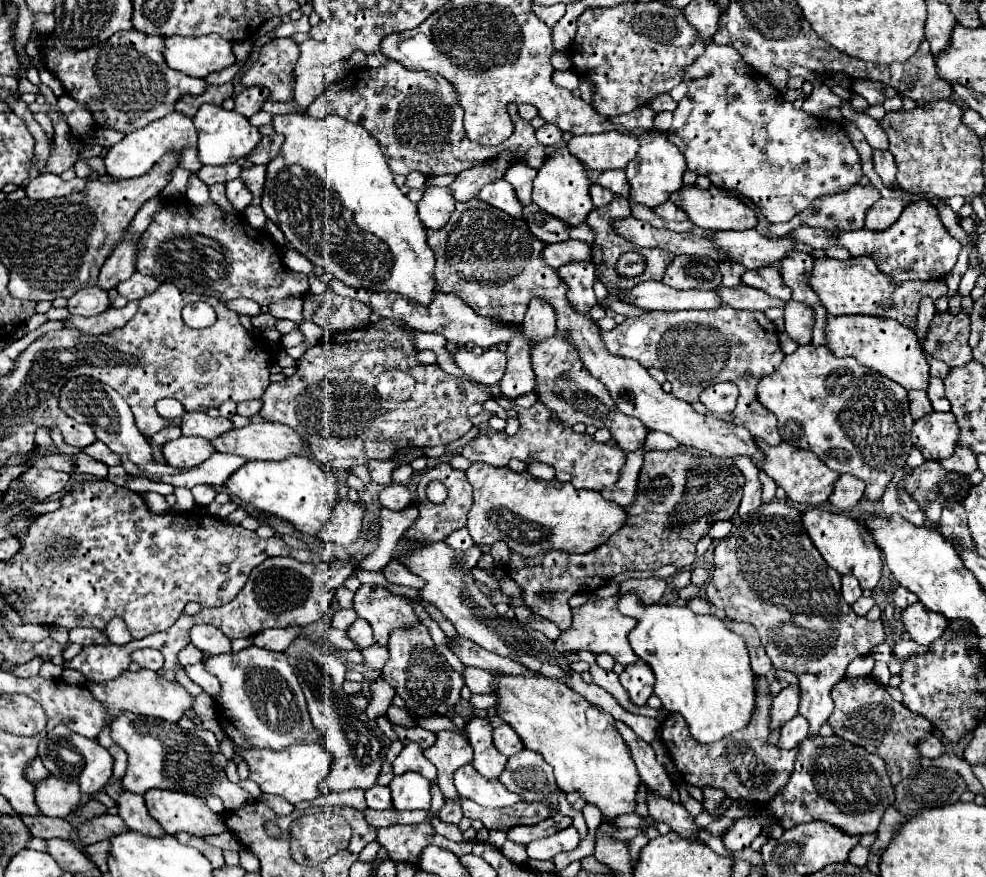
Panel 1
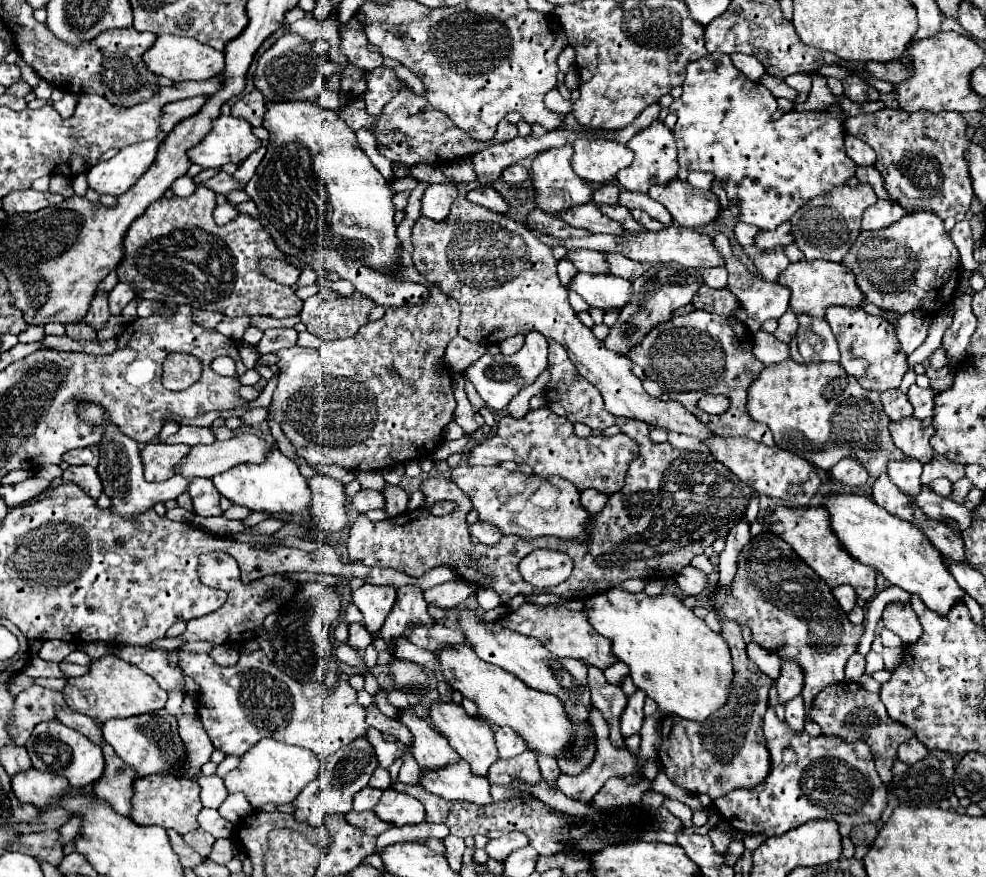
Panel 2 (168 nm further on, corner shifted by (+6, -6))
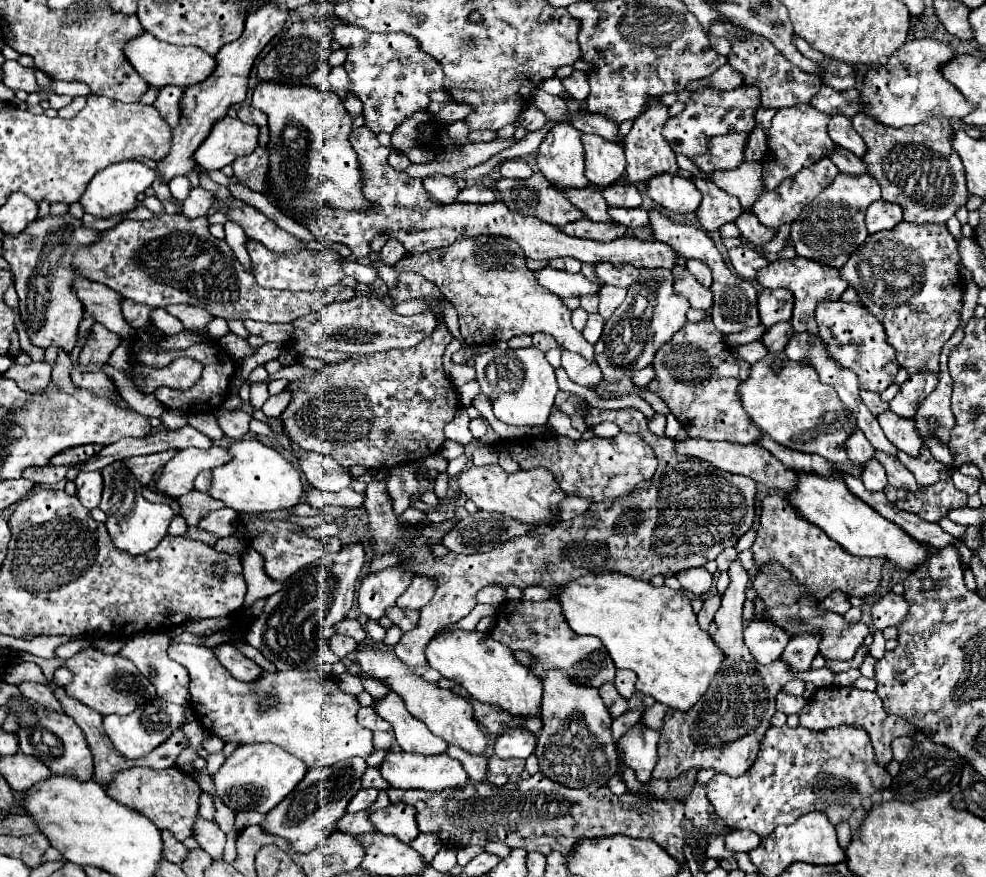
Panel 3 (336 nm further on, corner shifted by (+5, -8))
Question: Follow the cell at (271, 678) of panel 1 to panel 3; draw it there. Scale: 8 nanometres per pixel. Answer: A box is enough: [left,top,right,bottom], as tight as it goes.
[169,643,373,767]

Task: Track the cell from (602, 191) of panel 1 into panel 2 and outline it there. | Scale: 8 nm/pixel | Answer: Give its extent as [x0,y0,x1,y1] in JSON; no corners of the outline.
[592,183,620,205]

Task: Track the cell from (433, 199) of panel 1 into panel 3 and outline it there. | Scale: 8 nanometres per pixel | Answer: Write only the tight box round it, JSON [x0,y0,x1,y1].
[423,175,459,203]

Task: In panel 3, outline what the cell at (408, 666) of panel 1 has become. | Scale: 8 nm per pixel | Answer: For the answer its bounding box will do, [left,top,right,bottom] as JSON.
[397,577,435,611]

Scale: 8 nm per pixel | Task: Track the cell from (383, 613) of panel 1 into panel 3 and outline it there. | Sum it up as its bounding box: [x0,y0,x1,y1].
[357,567,413,621]

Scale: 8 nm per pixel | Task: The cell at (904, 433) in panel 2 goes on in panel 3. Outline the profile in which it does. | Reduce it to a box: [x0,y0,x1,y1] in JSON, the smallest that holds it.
[877,411,923,457]

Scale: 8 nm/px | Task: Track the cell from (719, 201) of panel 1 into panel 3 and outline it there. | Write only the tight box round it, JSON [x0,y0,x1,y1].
[647,175,701,215]

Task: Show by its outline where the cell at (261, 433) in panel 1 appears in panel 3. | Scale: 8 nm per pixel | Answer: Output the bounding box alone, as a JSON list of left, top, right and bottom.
[157,447,231,497]

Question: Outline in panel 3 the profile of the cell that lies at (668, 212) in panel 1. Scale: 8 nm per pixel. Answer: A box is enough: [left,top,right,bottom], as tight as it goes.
[609,207,649,227]

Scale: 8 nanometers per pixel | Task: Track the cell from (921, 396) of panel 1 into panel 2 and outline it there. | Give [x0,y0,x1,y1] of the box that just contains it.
[882,389,912,421]

